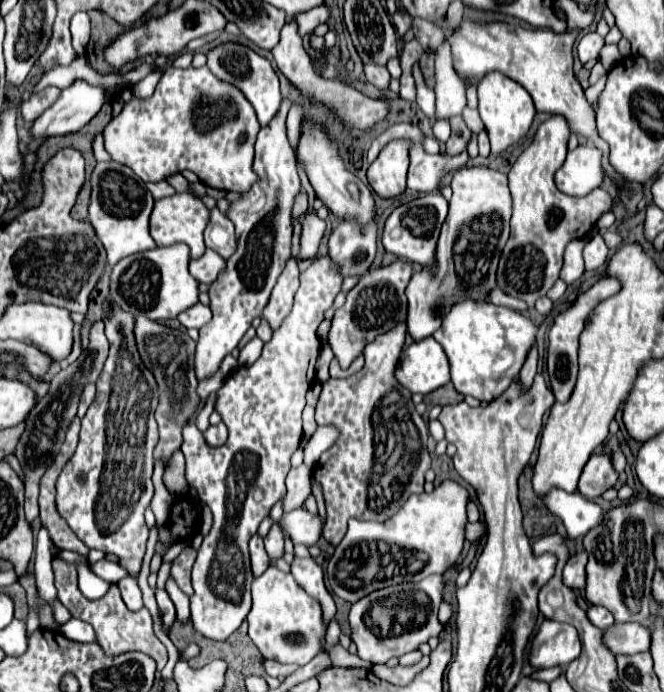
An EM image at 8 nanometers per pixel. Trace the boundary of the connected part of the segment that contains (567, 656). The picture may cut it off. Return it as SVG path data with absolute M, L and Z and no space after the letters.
M544 620L530 642L528 662L534 670L562 666L566 668L580 654L576 628L556 620Z

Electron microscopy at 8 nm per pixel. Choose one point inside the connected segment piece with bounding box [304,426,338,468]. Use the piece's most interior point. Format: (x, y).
(325, 436)

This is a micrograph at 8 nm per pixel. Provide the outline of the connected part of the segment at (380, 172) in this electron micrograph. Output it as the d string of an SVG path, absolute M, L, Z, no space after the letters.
M390 142L368 168L368 184L380 198L396 198L406 190L408 142Z

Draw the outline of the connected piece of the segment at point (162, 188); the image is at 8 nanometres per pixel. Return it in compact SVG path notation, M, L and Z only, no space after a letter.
M162 180L162 182L156 182L156 184L148 184L148 190L152 192L152 196L154 196L156 200L176 194L176 190L174 190L174 188L172 188L172 186L170 186L166 180Z

